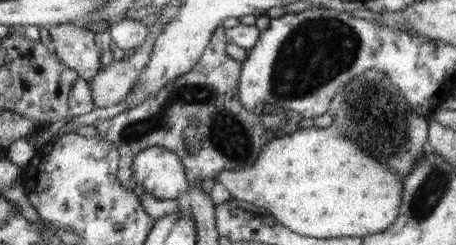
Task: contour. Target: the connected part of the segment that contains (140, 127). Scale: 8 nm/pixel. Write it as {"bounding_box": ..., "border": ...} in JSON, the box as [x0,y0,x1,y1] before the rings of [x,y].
{"bounding_box":[94,24,300,190],"border":[[[220,24],[213,30],[211,40],[202,53],[201,59],[190,72],[174,79],[170,84],[161,88],[158,94],[146,99],[142,104],[130,110],[126,109],[113,118],[98,121],[94,124],[98,130],[98,136],[114,144],[118,150],[118,181],[120,181],[122,187],[133,190],[137,186],[134,175],[132,175],[132,162],[134,162],[134,158],[138,153],[149,147],[163,147],[176,153],[180,163],[184,165],[186,179],[190,186],[207,187],[208,182],[216,181],[216,177],[220,175],[221,171],[242,170],[242,168],[248,168],[250,164],[256,164],[256,158],[260,156],[264,145],[273,136],[281,137],[298,130],[300,116],[293,110],[284,109],[282,114],[286,118],[286,126],[274,130],[264,126],[260,115],[246,110],[240,112],[226,111],[226,106],[236,98],[238,93],[237,83],[239,82],[242,68],[240,61],[226,55],[226,51],[224,51],[226,44],[225,28]]]}

